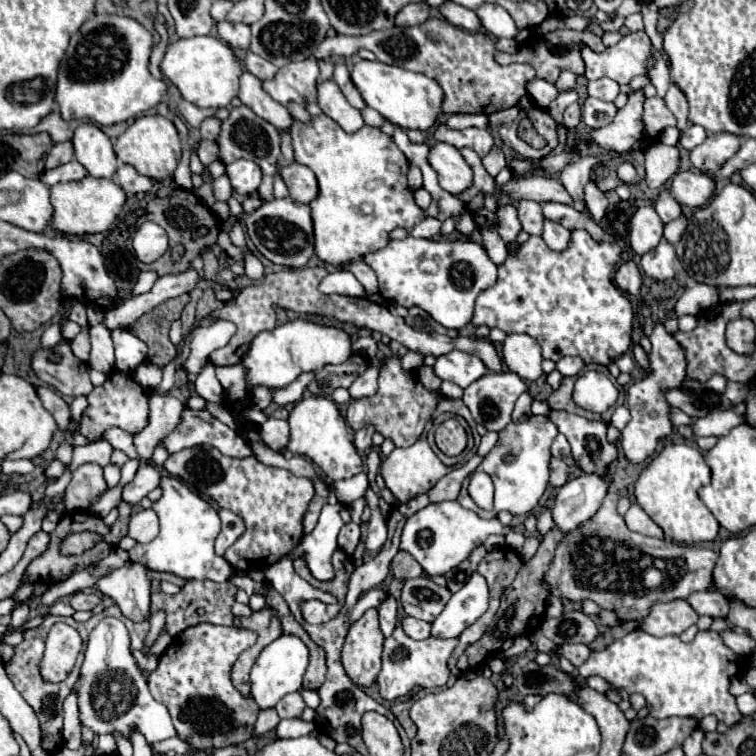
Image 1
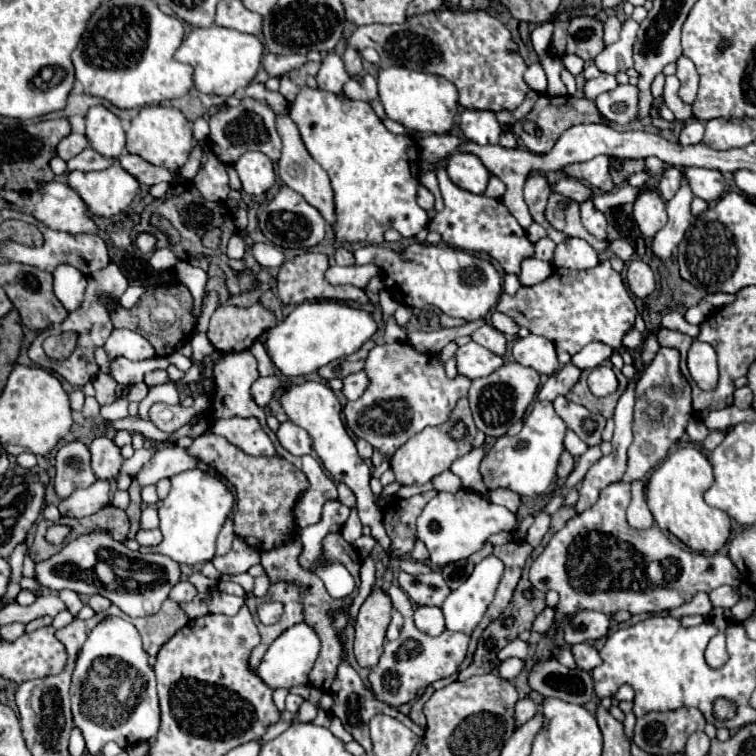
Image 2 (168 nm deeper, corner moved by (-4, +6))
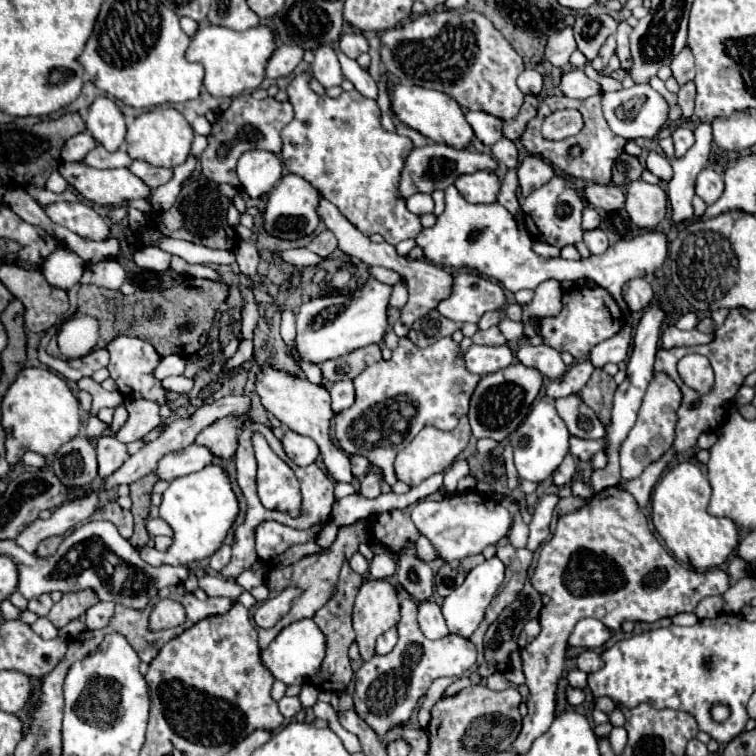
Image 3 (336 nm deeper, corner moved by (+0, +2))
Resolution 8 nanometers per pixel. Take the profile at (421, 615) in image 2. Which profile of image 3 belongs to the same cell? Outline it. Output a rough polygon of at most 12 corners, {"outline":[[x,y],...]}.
{"outline":[[419,603],[417,623],[427,639],[449,635],[441,607]]}

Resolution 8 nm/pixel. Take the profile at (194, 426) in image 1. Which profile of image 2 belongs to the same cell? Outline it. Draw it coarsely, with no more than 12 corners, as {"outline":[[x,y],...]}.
{"outline":[[255,417],[211,419],[223,435],[247,455],[277,455]]}

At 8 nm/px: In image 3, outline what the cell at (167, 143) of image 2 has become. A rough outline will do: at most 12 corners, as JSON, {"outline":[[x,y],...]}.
{"outline":[[173,107],[127,127],[127,153],[173,169],[189,157],[193,129]]}

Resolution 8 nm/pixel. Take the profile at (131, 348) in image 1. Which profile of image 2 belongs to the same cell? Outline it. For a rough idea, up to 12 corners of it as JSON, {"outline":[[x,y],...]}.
{"outline":[[113,329],[109,359],[155,357],[153,345],[131,329]]}

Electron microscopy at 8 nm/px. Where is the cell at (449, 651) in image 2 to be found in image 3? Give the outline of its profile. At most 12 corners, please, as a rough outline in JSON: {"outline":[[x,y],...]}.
{"outline":[[401,599],[399,641],[355,673],[355,711],[377,735],[403,725],[435,679],[459,677],[475,645],[429,641]]}

